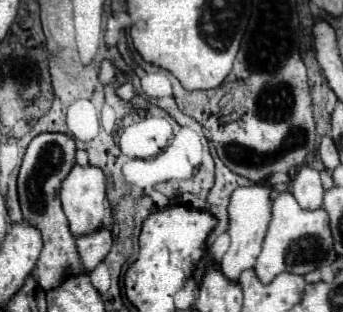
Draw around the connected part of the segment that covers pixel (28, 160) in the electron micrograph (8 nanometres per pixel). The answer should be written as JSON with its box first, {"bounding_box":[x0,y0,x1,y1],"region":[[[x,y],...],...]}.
{"bounding_box":[17,132,81,290],"region":[[[45,132],[35,136],[27,146],[19,172],[17,188],[19,188],[23,218],[27,224],[35,226],[43,234],[43,250],[34,269],[37,282],[43,290],[55,288],[63,280],[63,274],[67,274],[67,270],[81,270],[75,238],[69,232],[69,222],[63,214],[59,200],[61,182],[69,174],[73,164],[75,164],[75,140],[63,132]]]}

